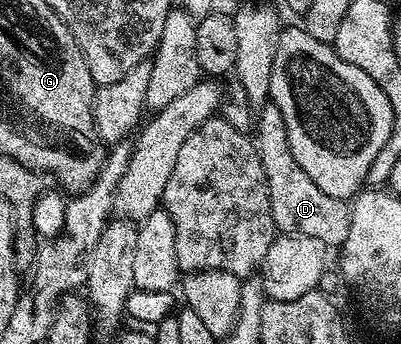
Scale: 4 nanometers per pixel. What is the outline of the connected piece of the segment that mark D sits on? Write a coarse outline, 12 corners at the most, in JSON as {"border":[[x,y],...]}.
{"border":[[266,102],[255,145],[274,227],[347,240],[350,207],[299,168],[283,112]]}

